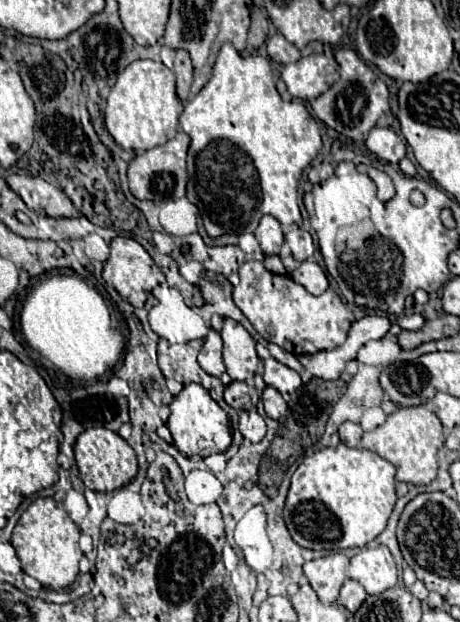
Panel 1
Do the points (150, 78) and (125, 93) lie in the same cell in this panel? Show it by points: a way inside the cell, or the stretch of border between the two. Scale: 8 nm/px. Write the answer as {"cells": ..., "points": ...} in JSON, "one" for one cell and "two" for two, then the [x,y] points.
{"cells":"one","points":[[138,85]]}

